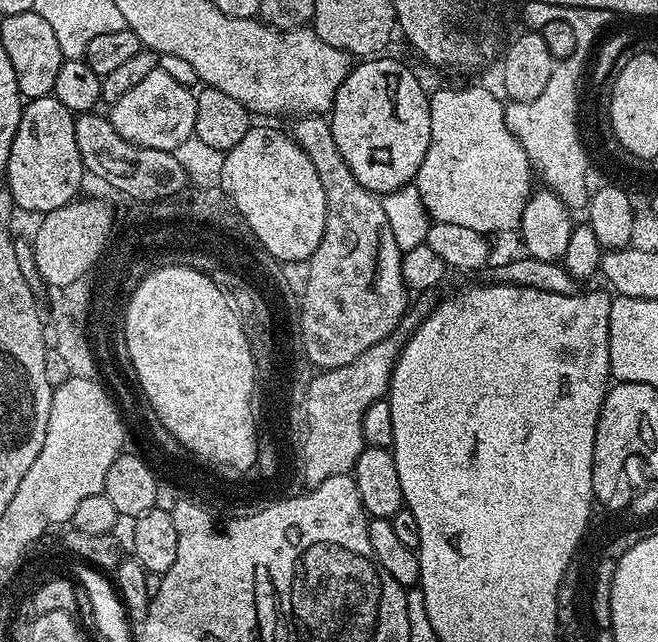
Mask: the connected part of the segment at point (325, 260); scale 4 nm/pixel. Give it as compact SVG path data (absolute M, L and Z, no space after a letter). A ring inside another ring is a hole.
M317 114L299 117L293 124L296 125L290 128L290 135L296 141L299 148L310 158L310 162L314 162L314 171L317 172L319 180L322 181L322 190L326 190L326 226L322 234L322 242L318 242L318 250L314 250L314 254L306 262L308 277L304 280L304 290L302 288L302 295L299 297L303 355L306 358L308 356L310 363L317 364L317 369L341 368L357 360L366 350L370 350L370 346L382 342L382 338L386 338L397 328L400 324L400 319L404 317L405 312L410 307L410 289L405 286L404 279L402 278L402 253L398 242L394 238L394 230L390 228L390 218L386 218L386 210L384 209L381 197L375 192L368 192L366 186L362 186L358 182L358 178L354 178L354 174L346 166L346 158L342 158L342 150L338 150L338 146L334 142L331 123L323 115Z

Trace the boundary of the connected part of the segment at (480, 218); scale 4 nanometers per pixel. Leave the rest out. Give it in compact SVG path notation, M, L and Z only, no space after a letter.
M440 88L431 93L428 105L430 106L430 146L426 150L426 158L422 158L422 166L418 170L414 181L414 191L422 198L422 206L428 211L429 217L435 222L446 222L450 226L467 226L470 230L478 230L482 234L493 234L492 232L508 232L519 229L522 210L526 206L528 197L534 191L534 169L526 150L514 134L506 126L506 114L504 113L505 101L499 95L495 96L488 88Z

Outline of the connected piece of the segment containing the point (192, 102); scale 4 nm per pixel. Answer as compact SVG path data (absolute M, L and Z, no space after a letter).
M158 66L138 86L134 86L122 98L110 106L110 119L114 130L131 144L154 150L176 152L196 130L196 92L170 78Z

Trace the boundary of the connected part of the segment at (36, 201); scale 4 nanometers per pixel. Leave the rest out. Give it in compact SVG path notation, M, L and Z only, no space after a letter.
M56 96L34 98L25 103L10 158L6 179L12 200L22 213L53 212L77 199L80 183L86 179L84 163L78 154L78 141L74 138L76 116Z

